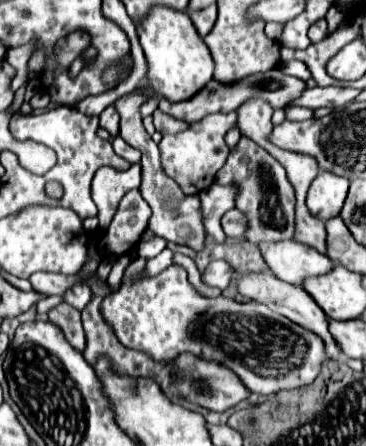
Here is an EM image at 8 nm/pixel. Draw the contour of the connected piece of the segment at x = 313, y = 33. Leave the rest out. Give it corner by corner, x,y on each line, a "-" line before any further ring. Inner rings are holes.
317,20
317,22
309,28
309,40
311,40
311,42
323,40
325,34
327,34
327,22
325,22
325,20

